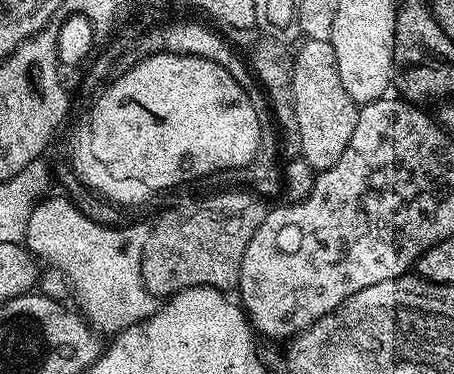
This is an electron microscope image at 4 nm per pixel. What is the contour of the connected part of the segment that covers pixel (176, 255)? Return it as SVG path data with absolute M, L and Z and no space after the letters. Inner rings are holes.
M244 188L215 194L193 203L193 206L168 210L156 223L151 223L148 242L141 256L141 278L149 293L155 296L171 296L191 286L213 286L215 290L235 291L240 284L240 265L246 244L250 244L254 232L258 232L269 211L269 207L263 206L264 202L255 193Z

